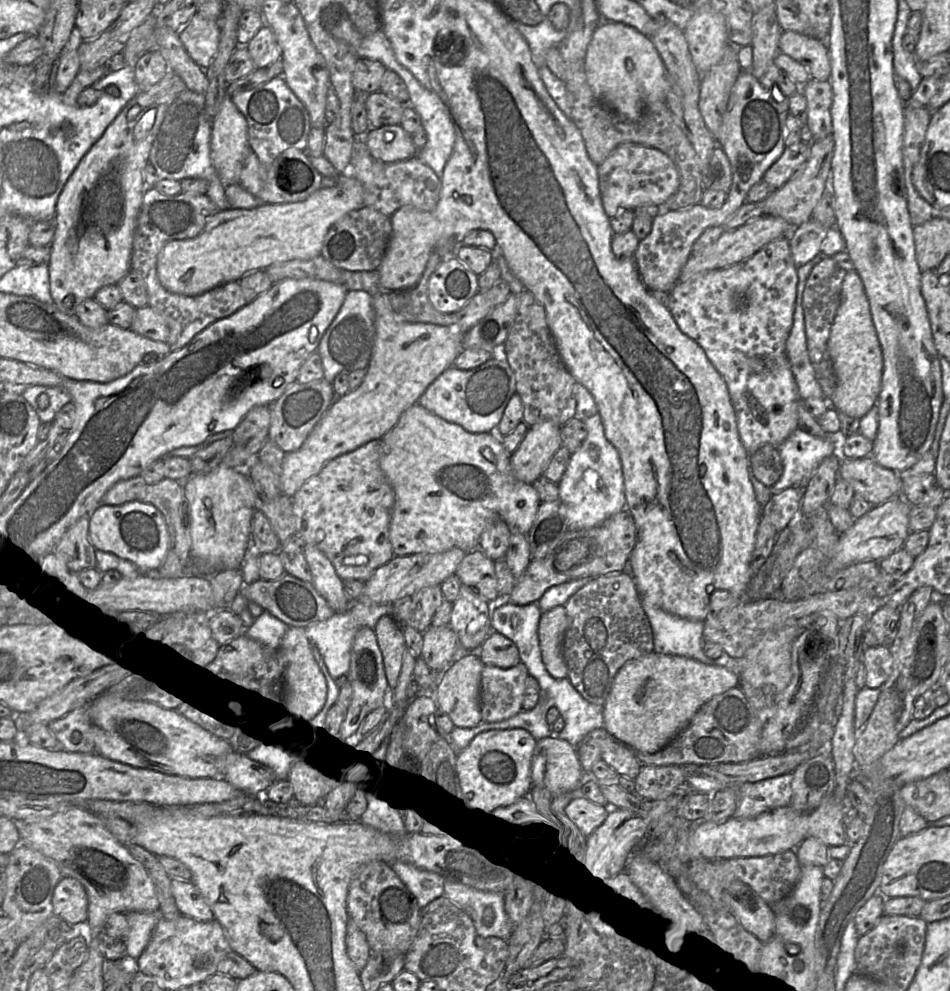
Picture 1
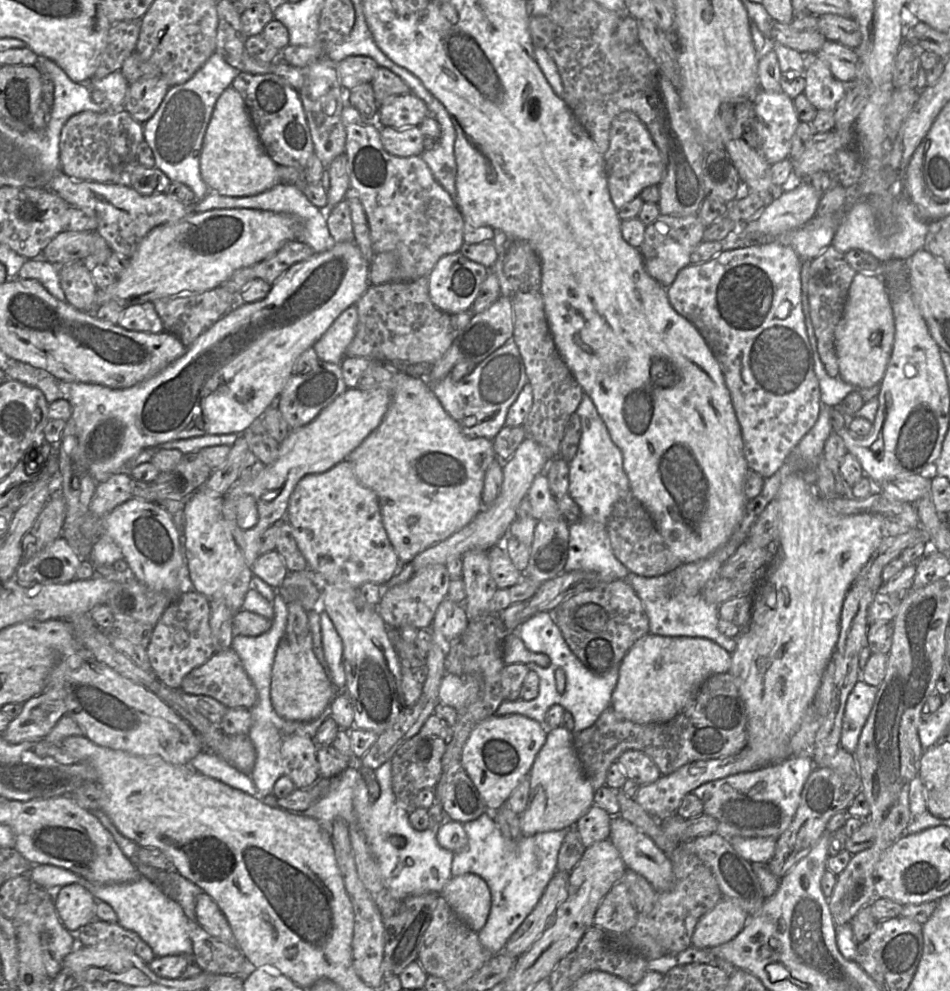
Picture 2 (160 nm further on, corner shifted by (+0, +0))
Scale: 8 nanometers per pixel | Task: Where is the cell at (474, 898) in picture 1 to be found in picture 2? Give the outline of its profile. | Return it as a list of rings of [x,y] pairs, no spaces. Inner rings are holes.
[[[490,811],[483,813],[475,820],[463,823],[463,828],[468,837],[468,843],[463,850],[454,854],[451,875],[455,877],[473,873],[486,881],[491,892],[491,909],[486,924],[477,933],[480,943],[494,956],[503,951],[508,939],[539,902],[548,883],[557,871],[559,850],[569,829],[521,836],[519,840],[512,841],[501,834]]]

